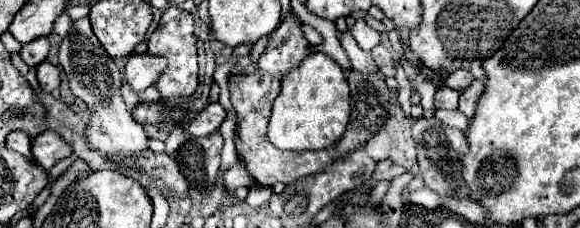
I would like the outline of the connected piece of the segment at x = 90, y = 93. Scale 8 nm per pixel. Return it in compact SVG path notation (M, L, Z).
M89 16L73 20L73 26L69 34L63 38L63 44L59 48L59 64L69 76L71 92L81 98L89 110L91 110L91 122L87 126L87 142L91 148L105 154L109 160L117 160L117 154L127 158L137 158L139 150L147 148L147 134L145 130L133 120L133 116L127 112L125 102L121 98L121 74L111 56L103 50L101 42L91 30Z

